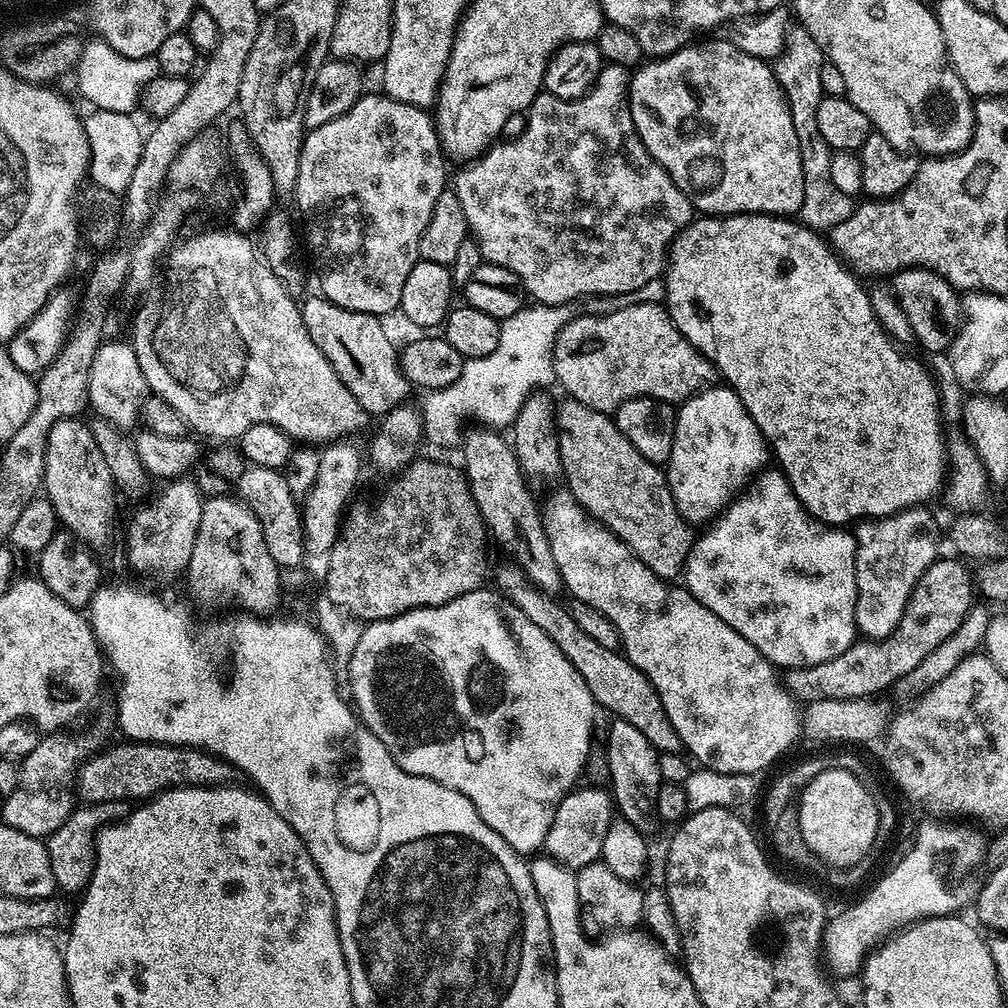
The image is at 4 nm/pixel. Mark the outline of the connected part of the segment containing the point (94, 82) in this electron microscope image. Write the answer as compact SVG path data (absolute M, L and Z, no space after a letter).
M89 39L80 52L80 61L74 69L76 84L80 92L89 100L93 109L131 113L139 105L140 94L145 85L160 75L160 67L155 56L146 58L126 58L118 54L105 40Z

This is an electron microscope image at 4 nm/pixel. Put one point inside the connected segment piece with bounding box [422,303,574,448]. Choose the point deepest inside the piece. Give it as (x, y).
(490, 391)

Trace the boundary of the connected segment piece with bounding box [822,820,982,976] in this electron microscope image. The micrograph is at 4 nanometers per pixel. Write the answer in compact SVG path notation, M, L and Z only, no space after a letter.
M928 820L916 836L916 845L861 898L857 904L844 908L836 917L827 921L822 941L823 959L828 959L836 976L852 976L861 971L865 960L881 942L918 920L928 920L932 916L951 916L956 909L956 887L964 880L964 875L982 860L982 844L972 832L964 828L950 828L946 824L935 824Z

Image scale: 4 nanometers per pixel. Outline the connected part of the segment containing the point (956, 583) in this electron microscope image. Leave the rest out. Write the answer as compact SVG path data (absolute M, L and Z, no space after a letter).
M937 558L925 570L906 602L906 610L902 614L898 626L890 635L883 636L880 640L864 638L859 642L854 642L846 651L838 654L838 658L834 658L830 662L818 662L814 666L787 669L783 673L782 683L788 689L788 695L797 702L811 702L813 700L863 700L875 697L877 695L875 692L887 693L896 680L910 674L910 670L914 670L914 666L918 666L918 662L922 662L922 658L926 658L926 654L938 650L938 646L942 646L942 642L946 642L946 638L950 638L954 634L954 630L958 630L958 626L962 626L962 622L972 609L974 576L973 573L971 576L963 568L965 565L959 559L956 560Z

